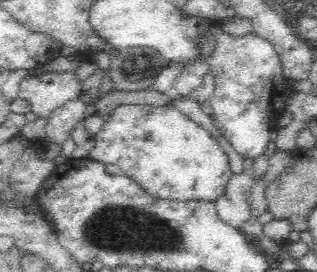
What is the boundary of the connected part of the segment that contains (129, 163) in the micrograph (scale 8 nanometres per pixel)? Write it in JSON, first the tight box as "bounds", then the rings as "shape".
{"bounds":[88,103,235,202],"shape":[[[172,103],[163,107],[149,104],[123,104],[117,106],[113,115],[104,121],[100,130],[93,135],[93,147],[88,157],[101,163],[115,163],[123,174],[127,174],[150,195],[159,199],[173,201],[209,201],[214,202],[226,194],[228,183],[235,176],[225,152],[210,133],[185,114],[177,110]]]}

